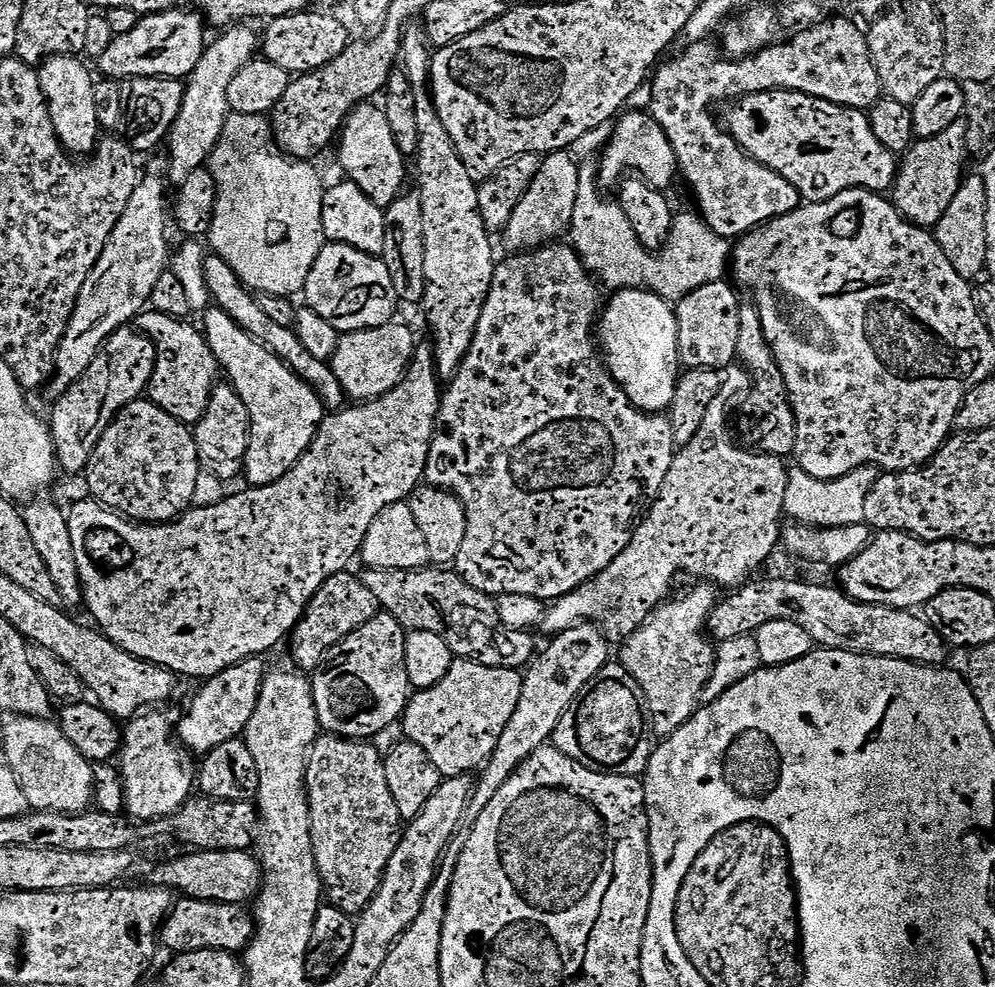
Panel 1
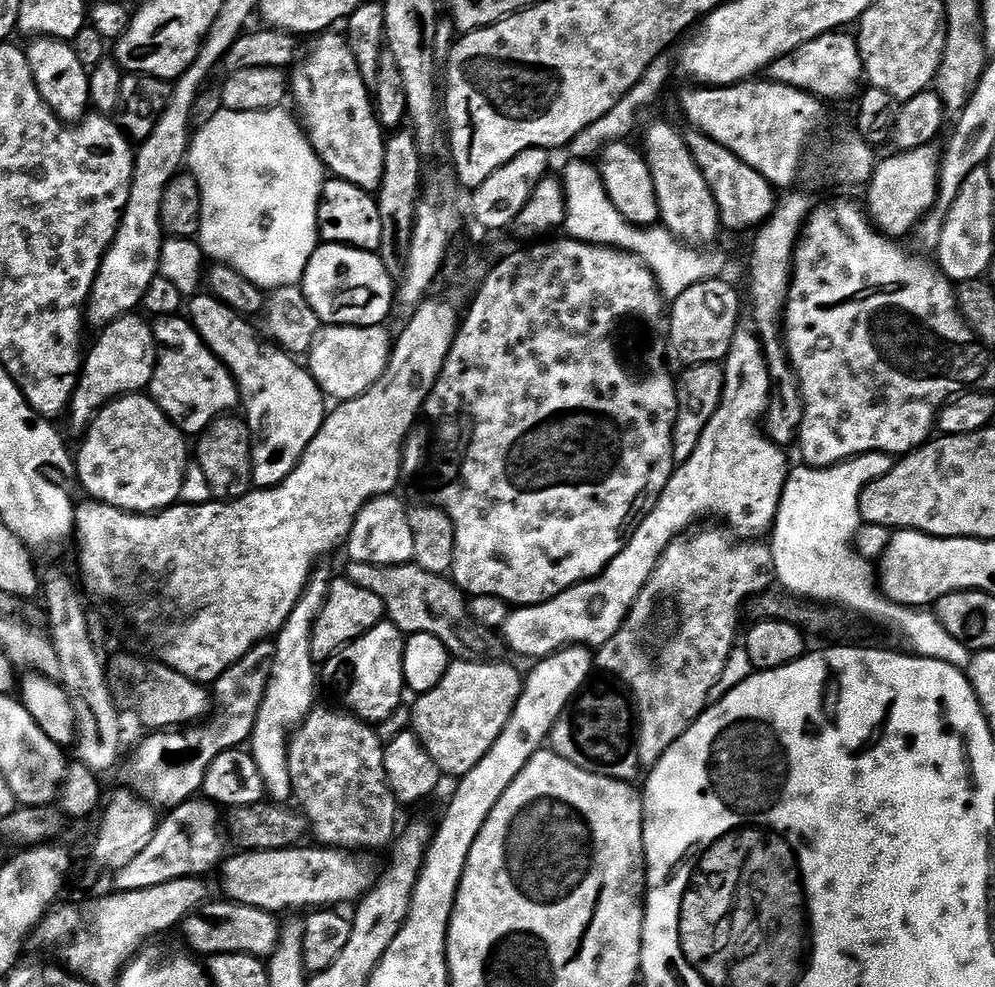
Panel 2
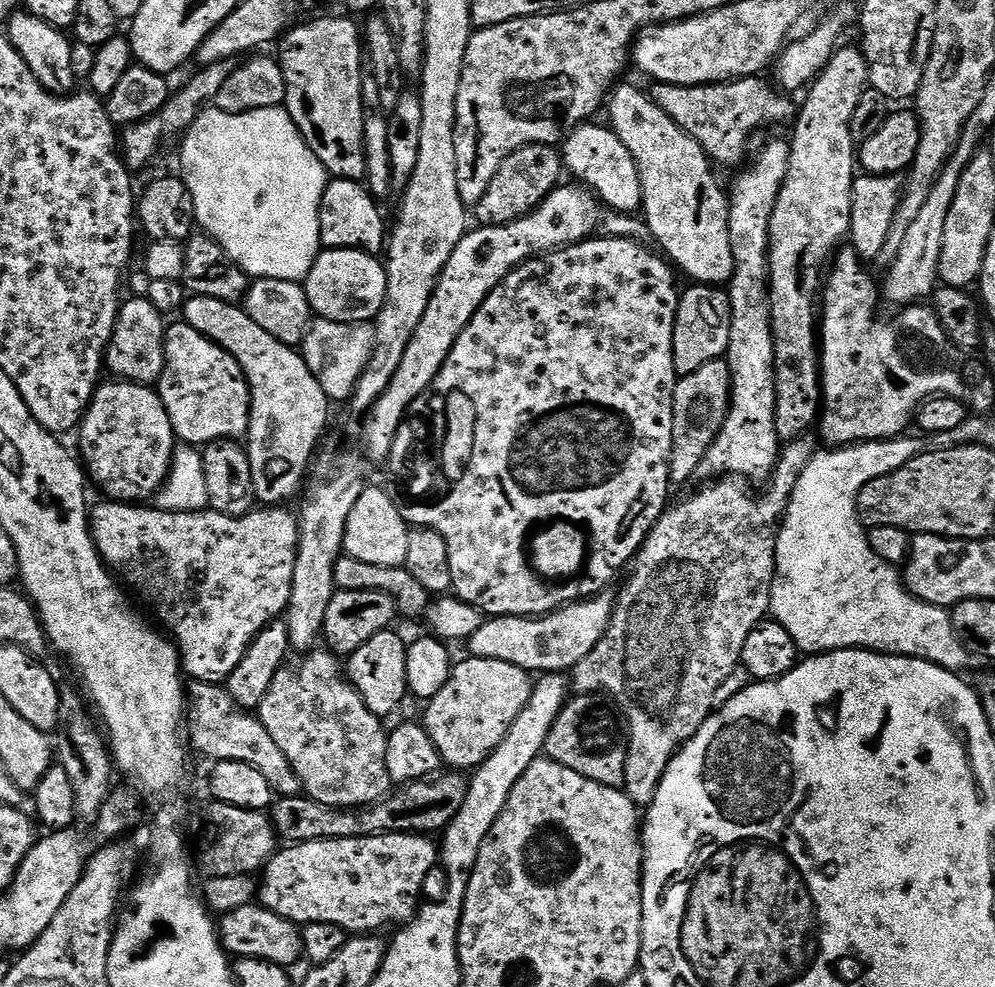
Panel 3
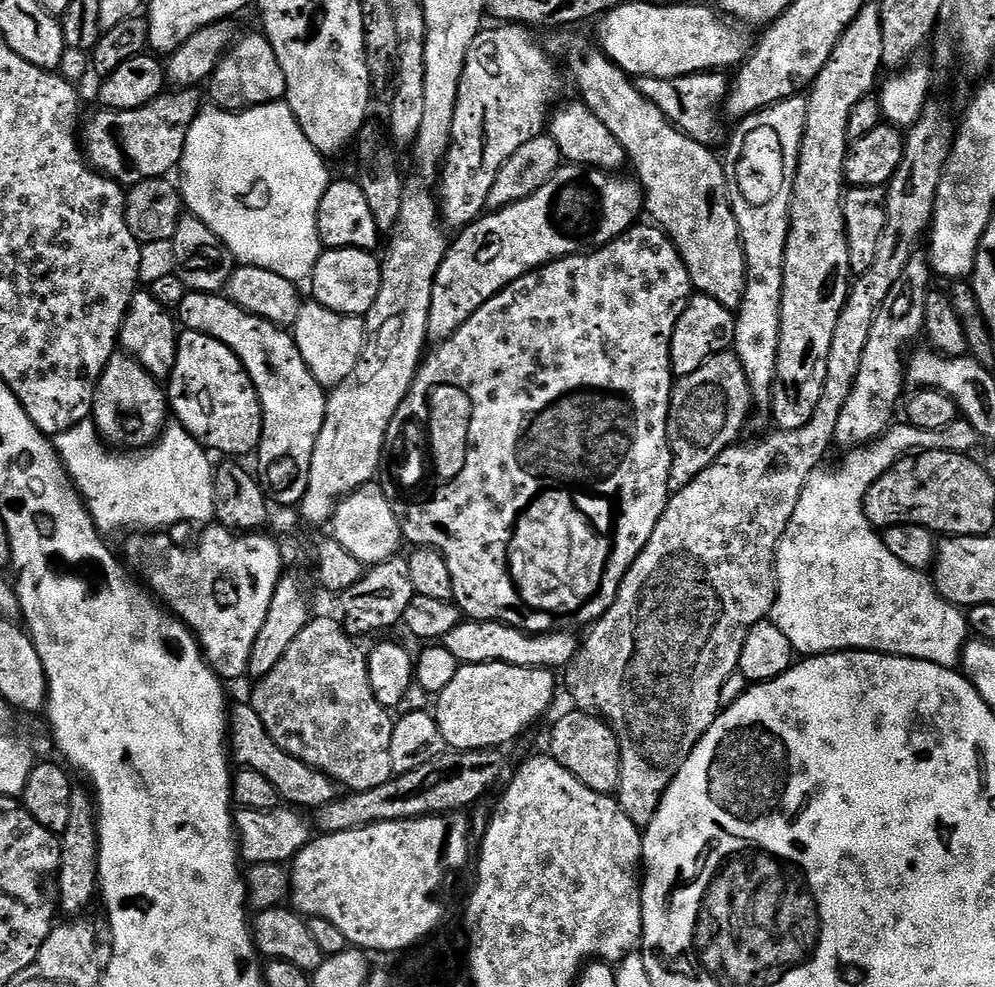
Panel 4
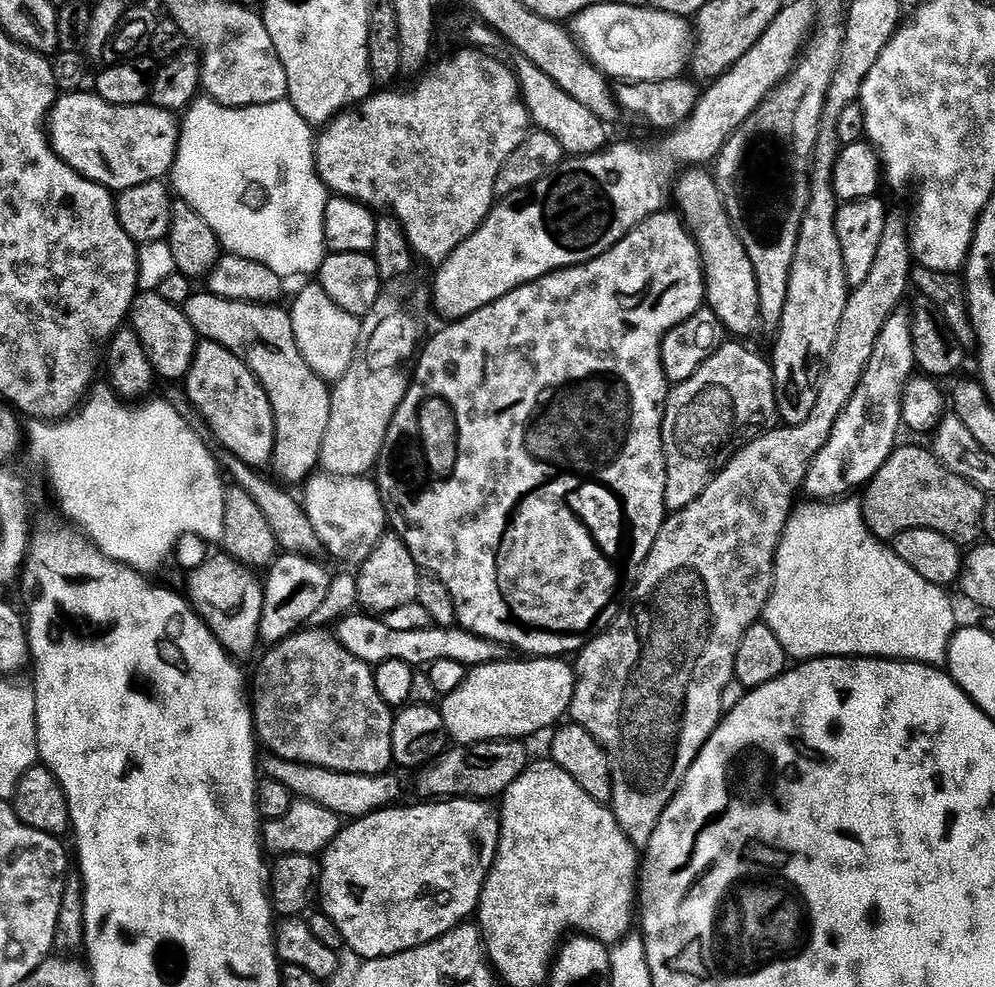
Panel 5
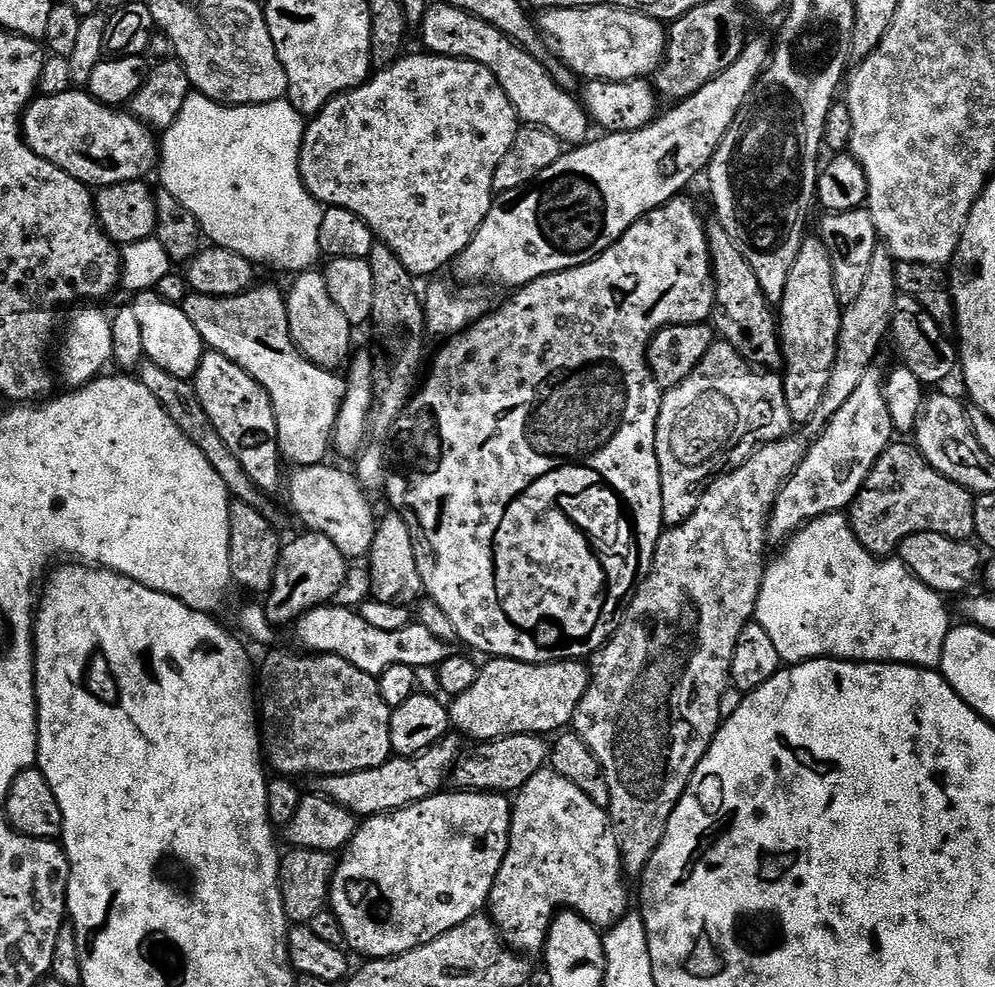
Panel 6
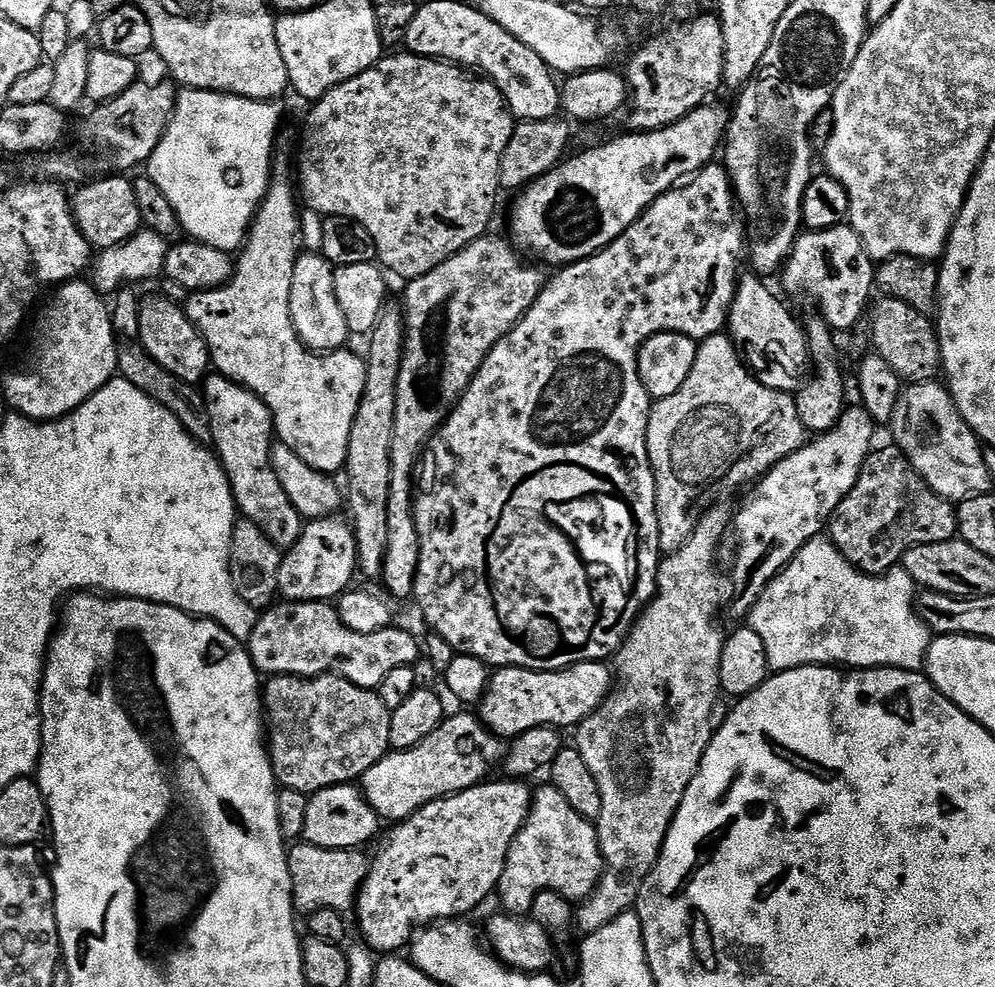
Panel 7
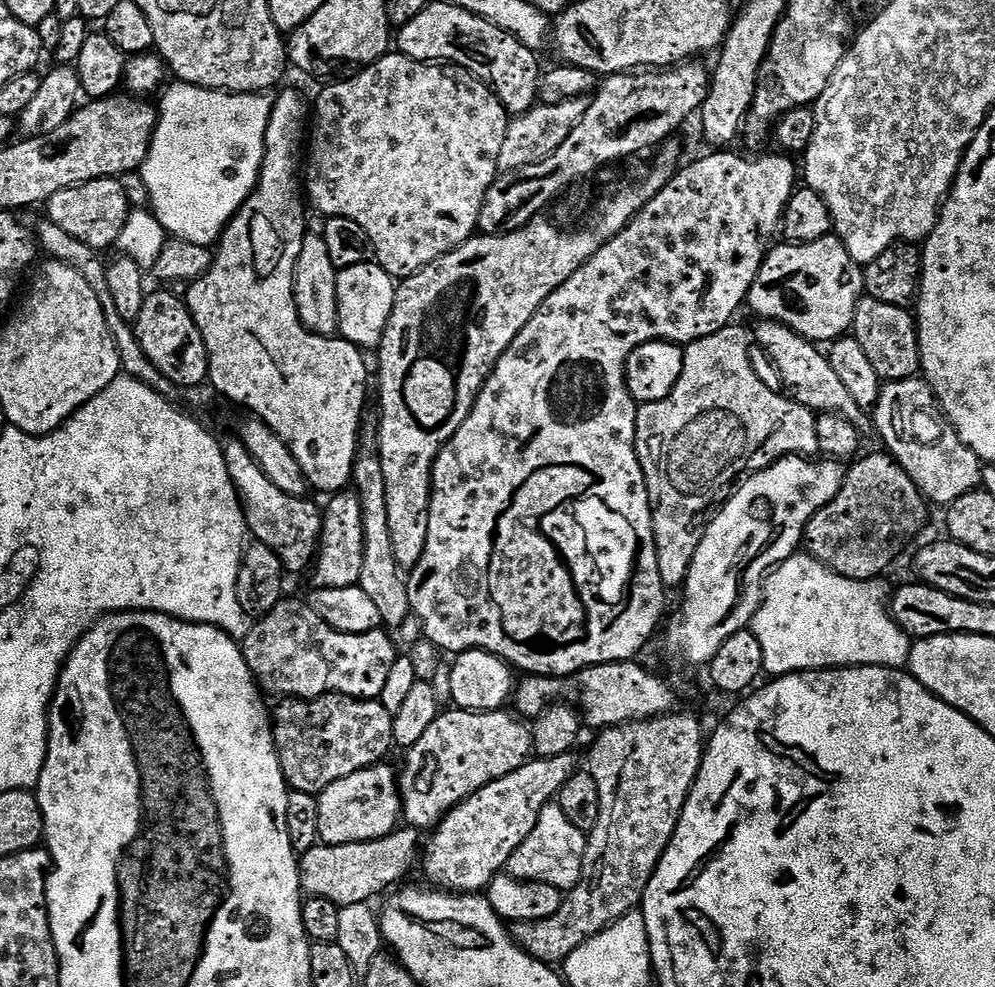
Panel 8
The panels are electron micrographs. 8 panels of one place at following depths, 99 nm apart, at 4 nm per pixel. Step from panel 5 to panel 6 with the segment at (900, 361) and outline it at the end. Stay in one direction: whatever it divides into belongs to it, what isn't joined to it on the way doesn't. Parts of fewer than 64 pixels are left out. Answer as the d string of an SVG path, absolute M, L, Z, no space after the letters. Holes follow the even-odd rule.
M873 370L858 382L858 390L845 402L842 410L830 418L830 422L808 445L802 466L782 486L768 518L769 541L787 541L792 533L820 516L831 512L843 513L862 490L874 462L893 443L894 429L886 410L884 376Z

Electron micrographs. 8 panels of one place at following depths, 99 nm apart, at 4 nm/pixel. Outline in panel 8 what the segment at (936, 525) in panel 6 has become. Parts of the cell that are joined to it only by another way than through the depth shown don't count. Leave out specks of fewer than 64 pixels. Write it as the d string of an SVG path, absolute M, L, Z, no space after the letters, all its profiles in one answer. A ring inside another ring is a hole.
M879 451L873 456L861 455L851 465L853 468L847 469L842 490L838 490L836 497L822 506L814 518L810 518L808 529L804 532L807 555L851 580L875 580L883 577L883 572L899 558L900 551L907 546L908 540L914 539L928 524L929 501L920 493L910 474L902 470L900 463L887 451Z

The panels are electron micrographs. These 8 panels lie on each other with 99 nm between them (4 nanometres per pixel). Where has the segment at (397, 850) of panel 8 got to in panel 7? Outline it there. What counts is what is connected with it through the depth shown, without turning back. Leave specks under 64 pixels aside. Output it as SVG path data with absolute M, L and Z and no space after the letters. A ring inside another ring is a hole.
M307 842L293 843L288 848L288 869L292 883L292 902L296 906L297 913L311 914L327 908L335 912L347 913L355 905L356 897L360 894L360 887L368 876L370 860L369 857L364 857L364 854L363 851L355 848L326 850L322 846L314 846Z

